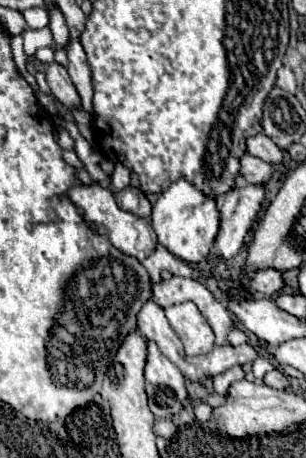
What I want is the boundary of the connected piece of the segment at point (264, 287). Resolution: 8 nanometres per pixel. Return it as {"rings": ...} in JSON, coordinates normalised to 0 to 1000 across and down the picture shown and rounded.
{"rings":[[[850,592],[850,600],[830,600],[817,622],[843,640],[889,644],[889,640],[922,640],[935,627],[935,614],[915,592]]]}

